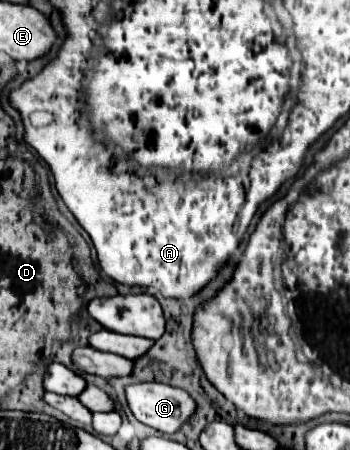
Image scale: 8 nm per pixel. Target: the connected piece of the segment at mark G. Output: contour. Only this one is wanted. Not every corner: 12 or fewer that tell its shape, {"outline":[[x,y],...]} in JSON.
{"outline":[[163,383],[125,387],[131,413],[175,433],[193,399]]}

